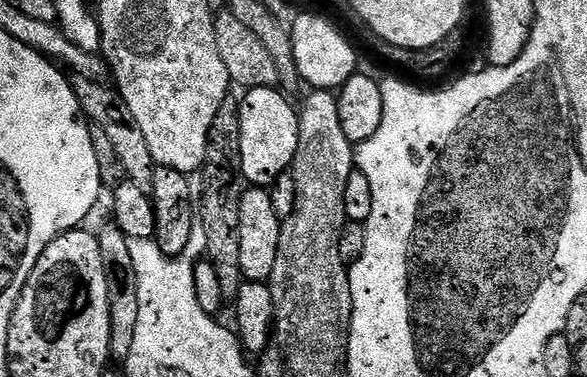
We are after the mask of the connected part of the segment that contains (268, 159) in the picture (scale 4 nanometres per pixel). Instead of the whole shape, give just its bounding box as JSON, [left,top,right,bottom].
[239,88,299,186]

